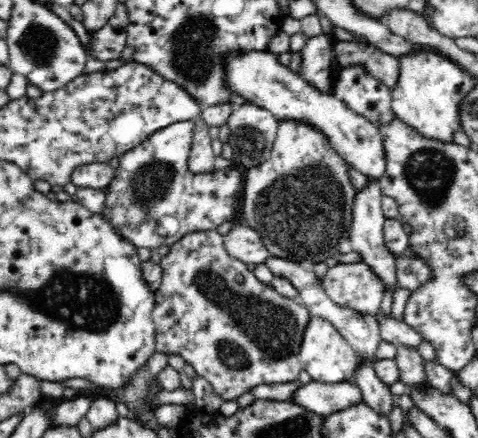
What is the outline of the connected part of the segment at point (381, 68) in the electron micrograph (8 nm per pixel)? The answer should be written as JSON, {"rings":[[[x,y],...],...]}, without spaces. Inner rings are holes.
{"rings":[[[336,40],[333,52],[336,62],[343,68],[352,65],[364,66],[366,72],[370,72],[389,88],[394,87],[398,81],[399,61],[375,45]]]}

